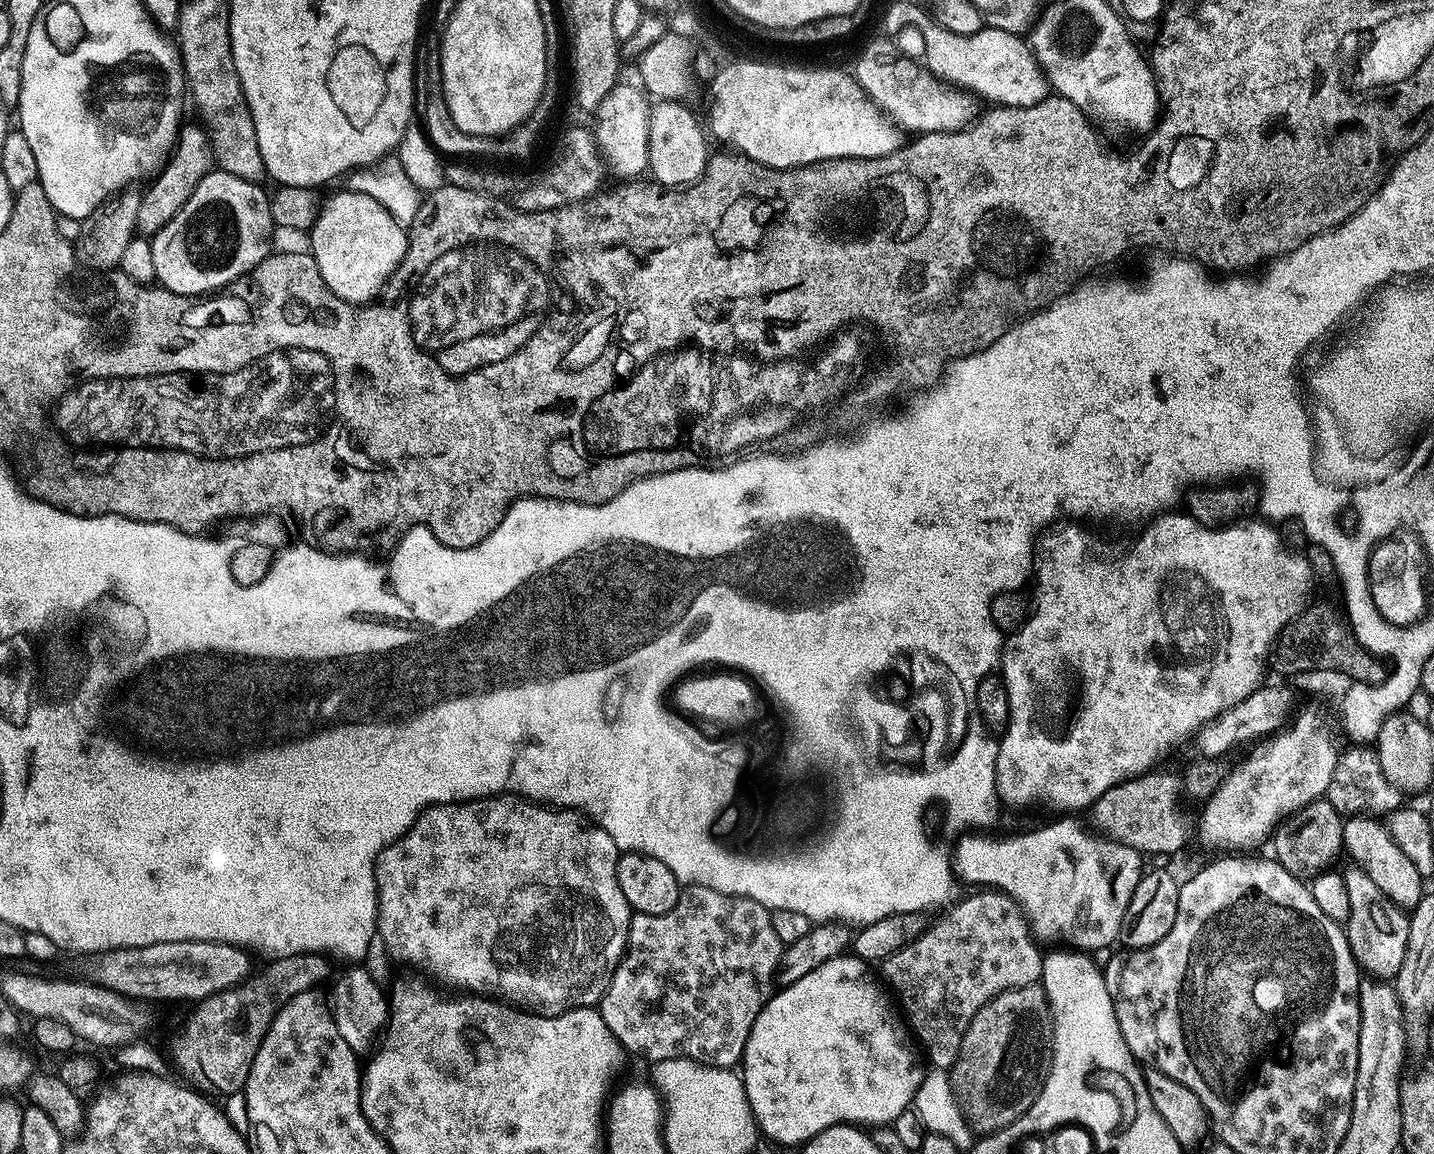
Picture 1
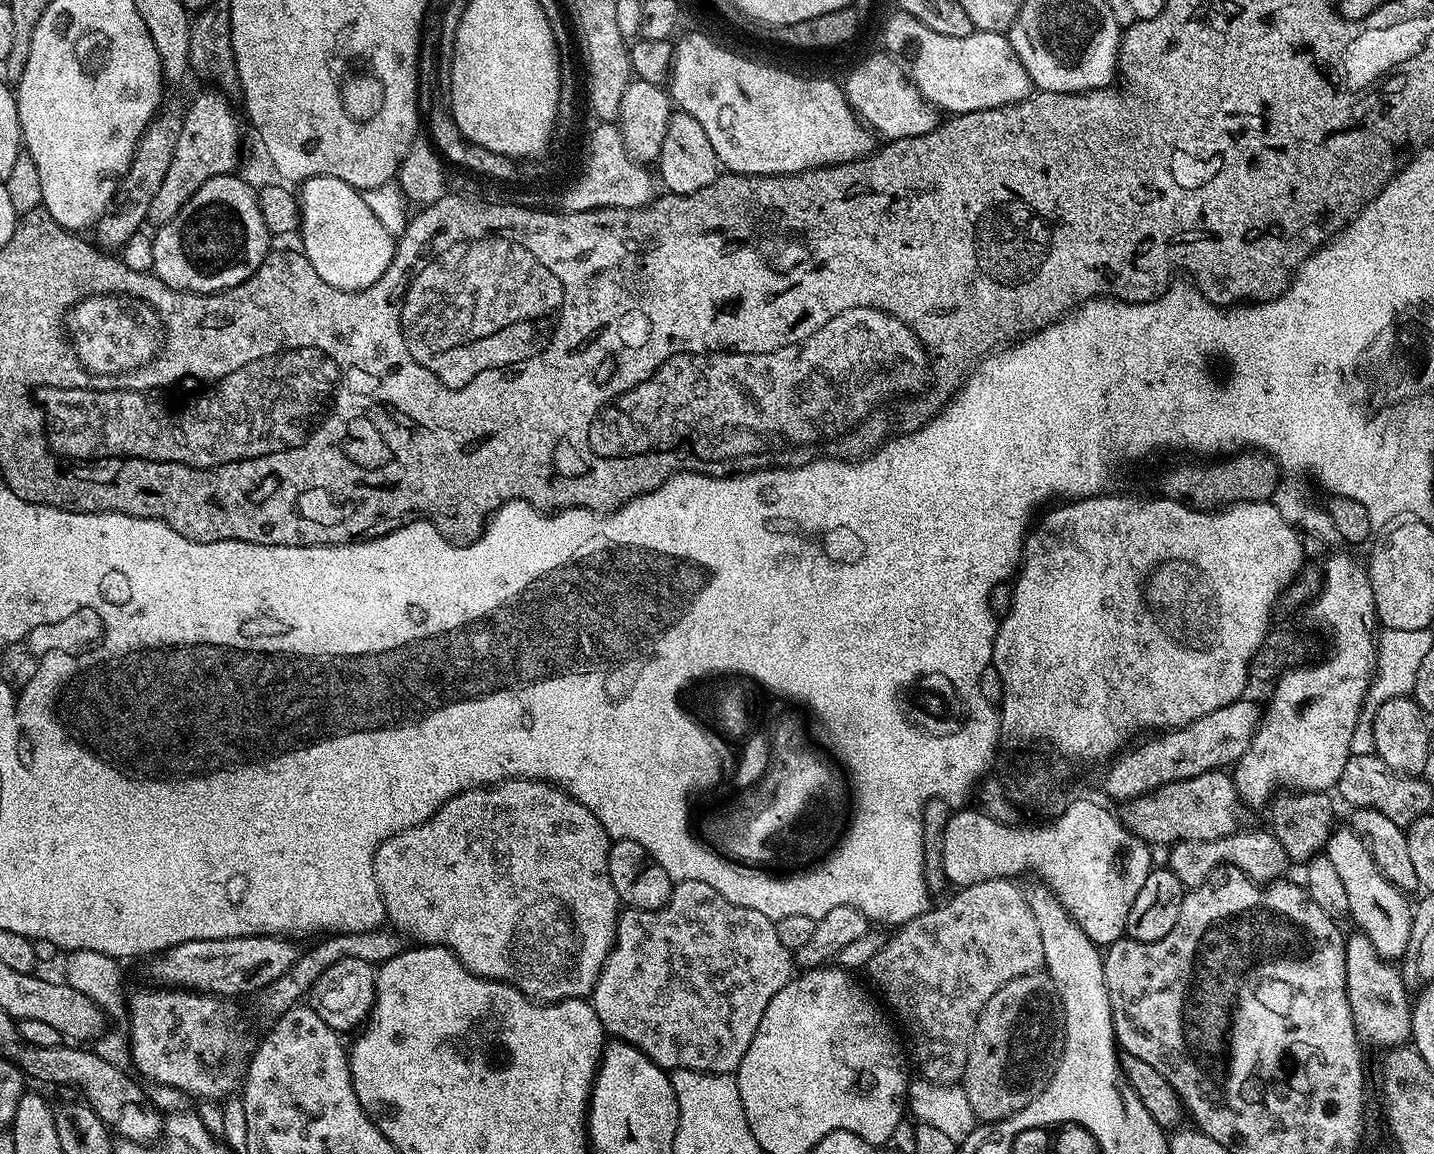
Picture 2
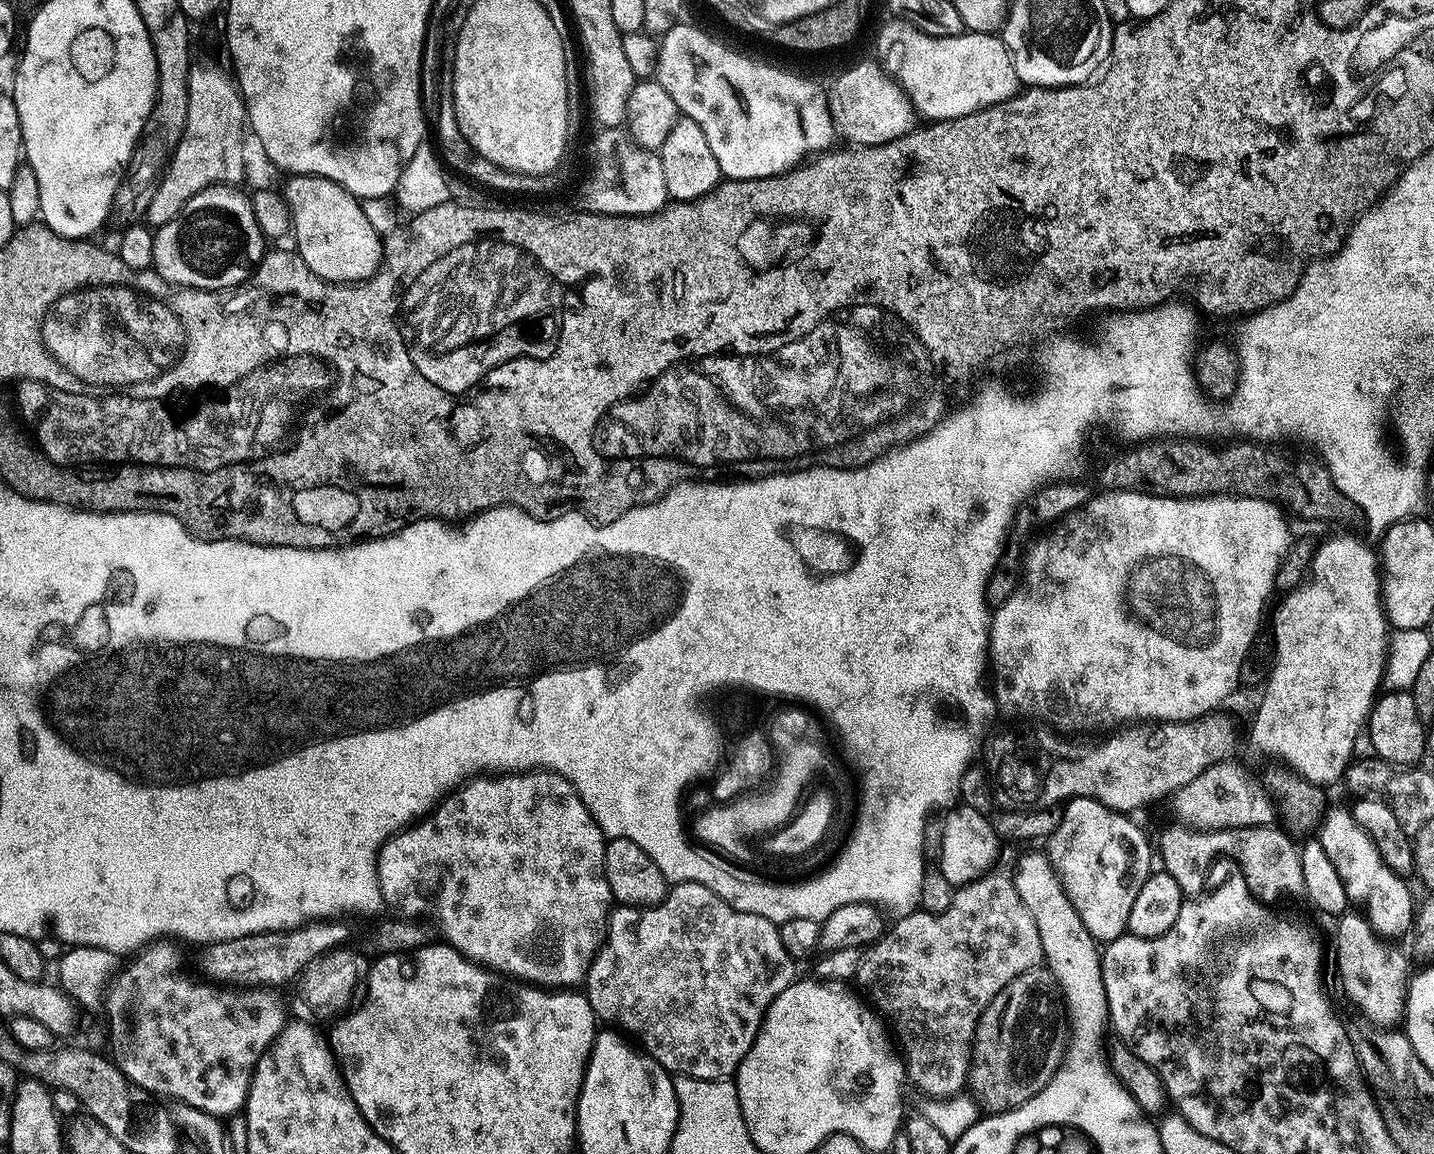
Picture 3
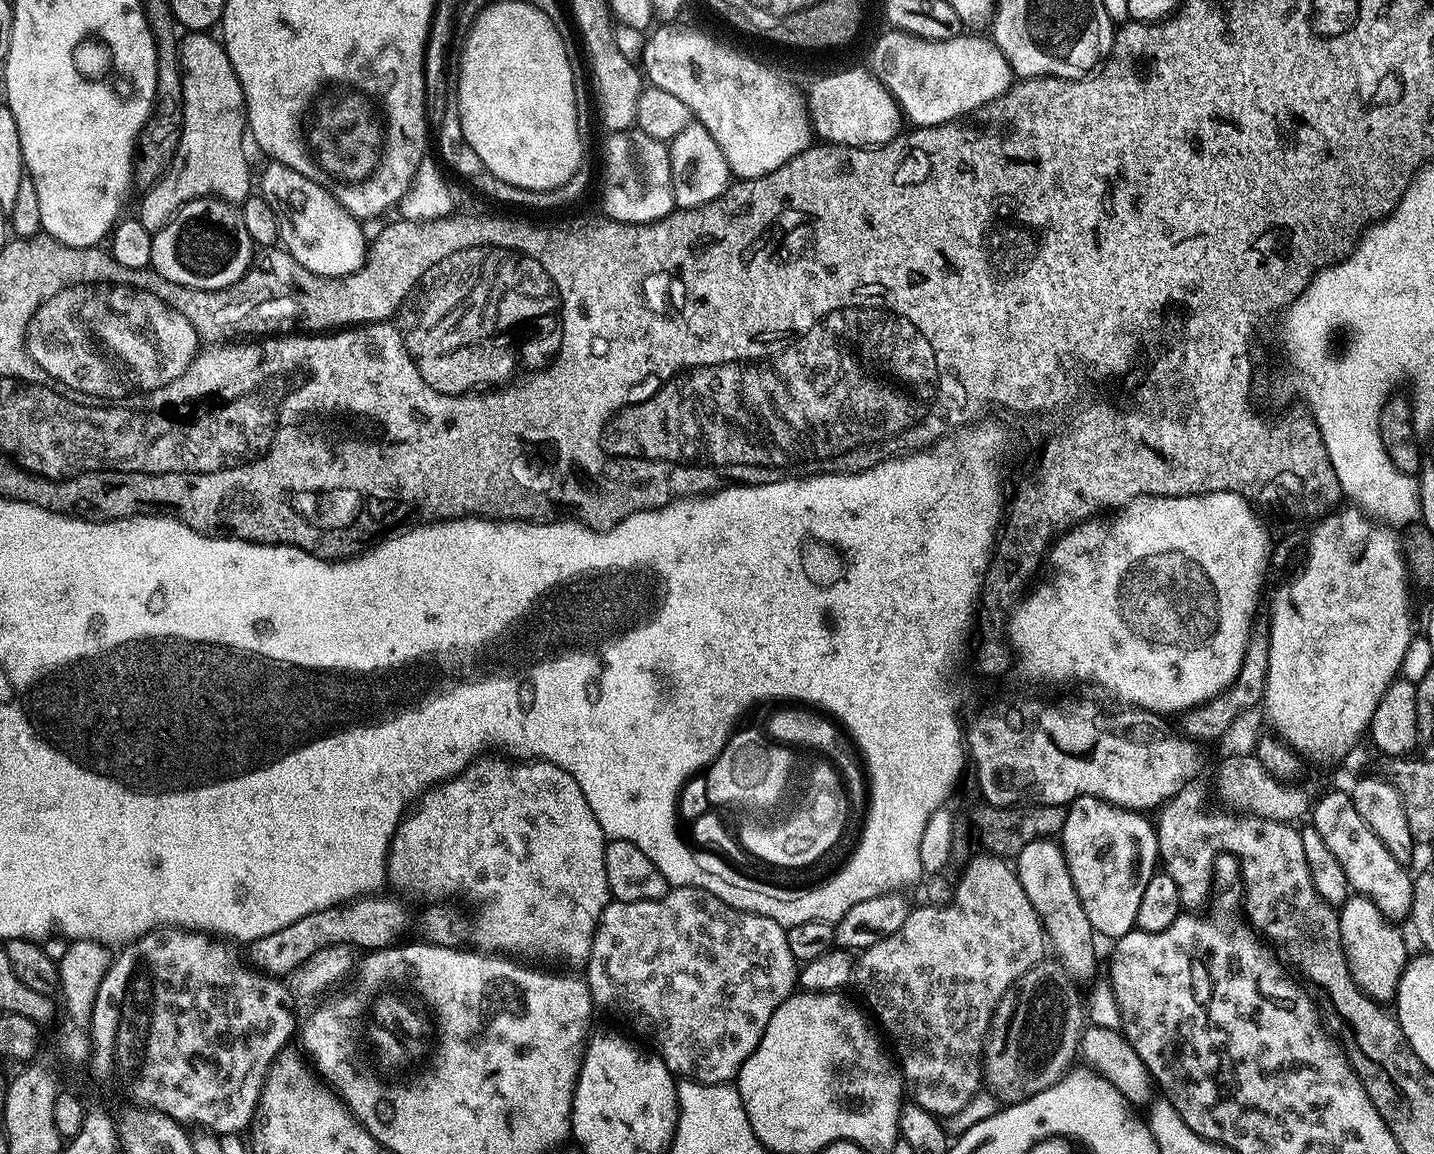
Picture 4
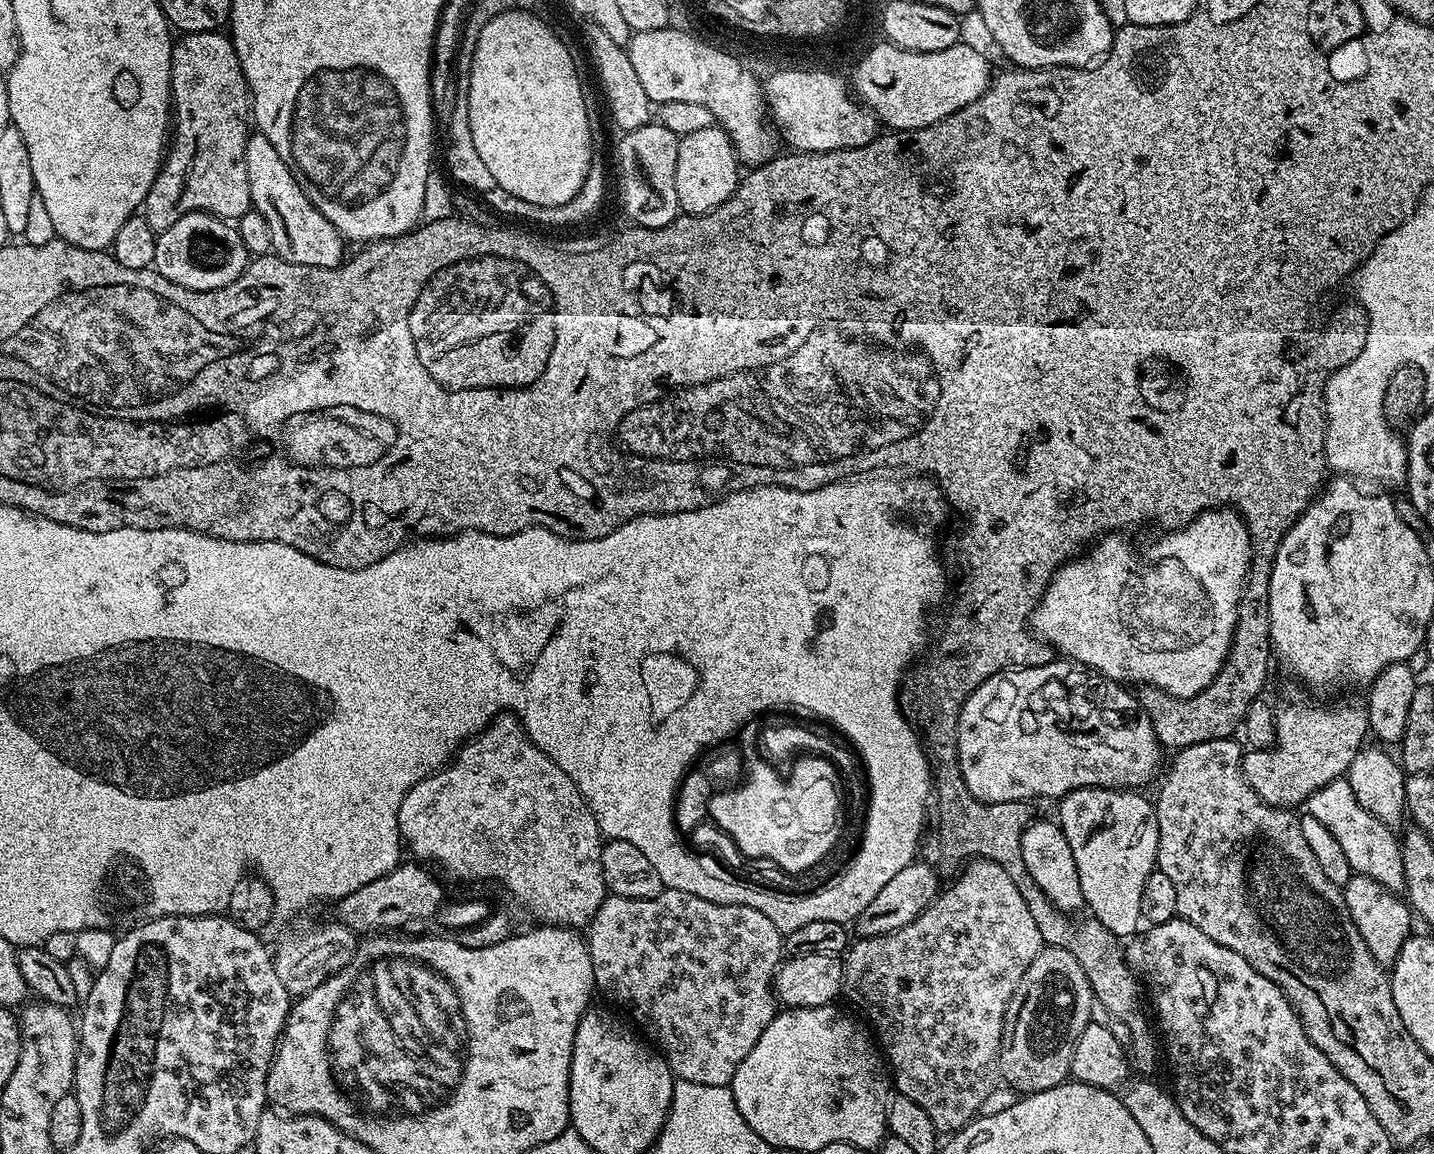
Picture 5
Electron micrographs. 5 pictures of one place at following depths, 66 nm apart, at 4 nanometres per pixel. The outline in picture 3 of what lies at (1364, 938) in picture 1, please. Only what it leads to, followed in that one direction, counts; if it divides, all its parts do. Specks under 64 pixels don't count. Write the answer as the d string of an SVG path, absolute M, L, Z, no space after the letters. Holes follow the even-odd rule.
M1329 807L1318 824L1318 838L1322 842L1322 850L1326 850L1330 862L1334 862L1334 870L1338 870L1338 878L1342 878L1342 886L1346 886L1346 894L1353 905L1359 906L1372 923L1372 928L1385 938L1396 938L1414 924L1414 908L1412 912L1412 892L1408 889L1408 880L1390 868L1382 858L1378 846L1358 826L1351 811L1345 808Z

